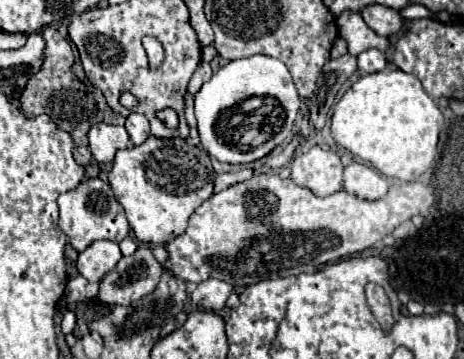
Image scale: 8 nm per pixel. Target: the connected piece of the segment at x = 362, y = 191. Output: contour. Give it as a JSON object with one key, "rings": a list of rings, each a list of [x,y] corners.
{"rings":[[[351,162],[345,168],[343,188],[349,194],[357,196],[357,198],[363,198],[363,200],[379,200],[379,198],[383,198],[387,194],[389,184],[371,166],[367,166],[363,162]]]}

